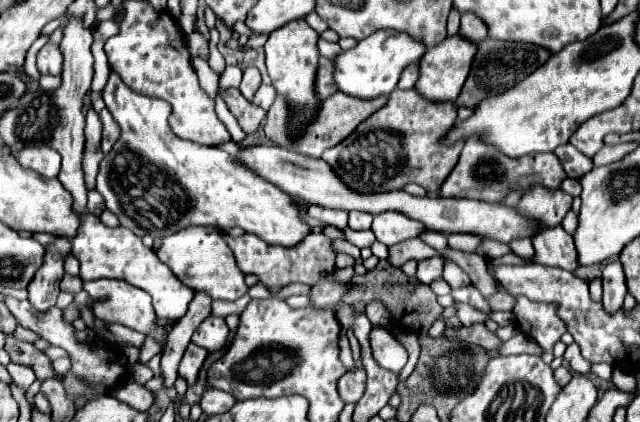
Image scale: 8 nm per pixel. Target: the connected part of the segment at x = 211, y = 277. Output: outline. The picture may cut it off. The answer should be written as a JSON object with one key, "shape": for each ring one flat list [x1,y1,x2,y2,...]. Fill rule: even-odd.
{"shape":[[210,227,180,229,178,233,164,237,156,255,174,271,174,275,178,279,182,279,184,284,190,285,194,291,206,291,208,293,210,283,214,281,216,283,216,297,214,299,234,301,248,291,245,275,242,275,242,271,238,269,234,253,230,251,222,229,210,229],[222,275,224,275,224,281,222,281]]}

